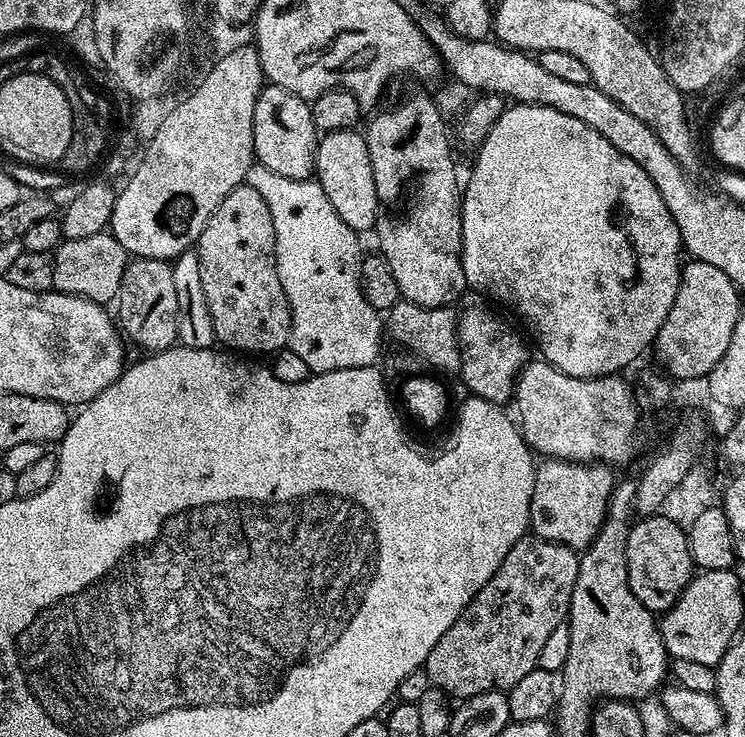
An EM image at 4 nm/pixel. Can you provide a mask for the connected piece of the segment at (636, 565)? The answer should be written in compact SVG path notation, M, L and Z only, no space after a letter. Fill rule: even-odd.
M665 514L637 519L626 542L626 570L630 590L653 614L670 611L682 590L692 581L694 565L688 534Z

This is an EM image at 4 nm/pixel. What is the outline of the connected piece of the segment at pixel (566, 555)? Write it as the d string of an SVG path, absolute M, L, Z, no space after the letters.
M526 534L514 546L510 546L510 554L502 558L502 566L478 590L478 594L462 610L460 617L438 638L438 646L430 650L423 669L428 679L450 698L463 702L469 696L491 692L493 690L507 690L519 682L530 670L534 670L538 662L538 654L548 637L560 624L565 623L568 607L574 594L574 582L578 582L578 566L580 556L577 549L562 546L558 542L550 542L546 538L535 534Z

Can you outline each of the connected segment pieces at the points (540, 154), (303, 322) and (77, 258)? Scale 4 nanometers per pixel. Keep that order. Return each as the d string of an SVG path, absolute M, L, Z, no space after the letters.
M513 103L505 107L494 126L490 126L484 141L475 149L474 156L476 161L472 164L468 184L466 180L463 185L460 201L460 257L468 288L471 291L485 292L490 299L513 308L536 335L536 344L540 347L539 355L558 370L562 370L562 374L574 378L598 378L623 373L623 368L630 367L647 348L649 351L653 347L662 322L666 322L666 314L670 314L674 306L680 285L682 245L678 226L674 226L674 218L670 218L670 210L666 210L666 202L662 202L658 186L650 182L646 170L642 170L638 162L630 162L626 154L614 150L614 146L610 146L610 142L602 138L598 130L586 126L586 122L578 122L578 118L570 118L570 114L562 114L562 110L550 110L550 106Z
M254 162L246 182L258 190L258 194L262 194L266 206L270 206L270 218L274 218L276 269L292 311L290 346L294 354L306 361L312 374L373 367L380 356L382 316L374 310L374 306L370 306L370 302L366 302L360 289L361 237L350 226L346 226L342 218L338 218L338 210L330 206L330 198L326 198L326 190L322 190L319 179L282 178L282 174L274 174L274 170L266 170L266 166Z
M111 231L99 232L90 238L63 239L52 253L54 289L92 300L95 304L111 305L120 295L122 274L129 259L128 251L112 237Z

